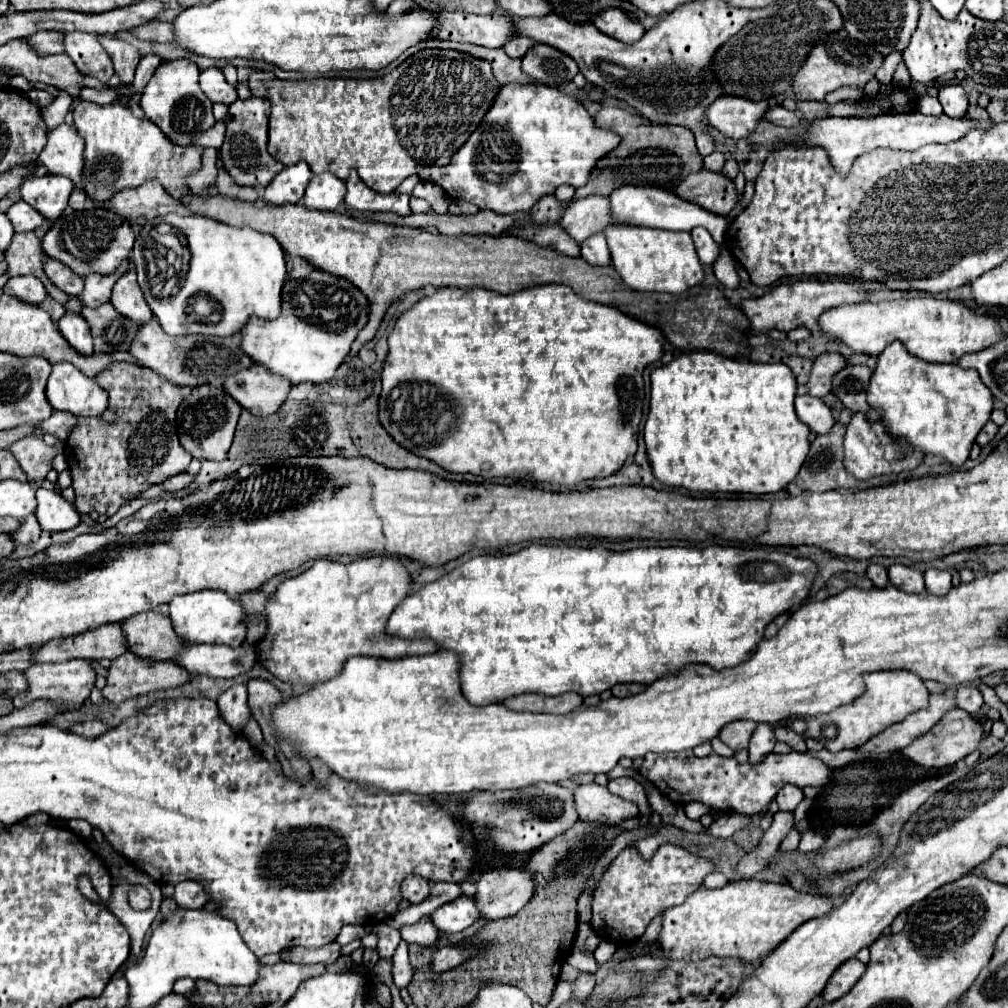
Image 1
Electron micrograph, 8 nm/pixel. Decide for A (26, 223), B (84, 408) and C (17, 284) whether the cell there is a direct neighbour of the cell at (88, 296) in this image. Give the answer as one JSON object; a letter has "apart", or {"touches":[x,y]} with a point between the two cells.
{"A":"apart","B":"apart","C":"apart"}

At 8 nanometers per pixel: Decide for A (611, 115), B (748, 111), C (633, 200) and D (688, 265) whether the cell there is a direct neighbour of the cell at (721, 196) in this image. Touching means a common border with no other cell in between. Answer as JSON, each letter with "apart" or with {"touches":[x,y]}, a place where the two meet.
{"A":{"touches":[686,176]},"B":"apart","C":{"touches":[698,206]},"D":"apart"}

